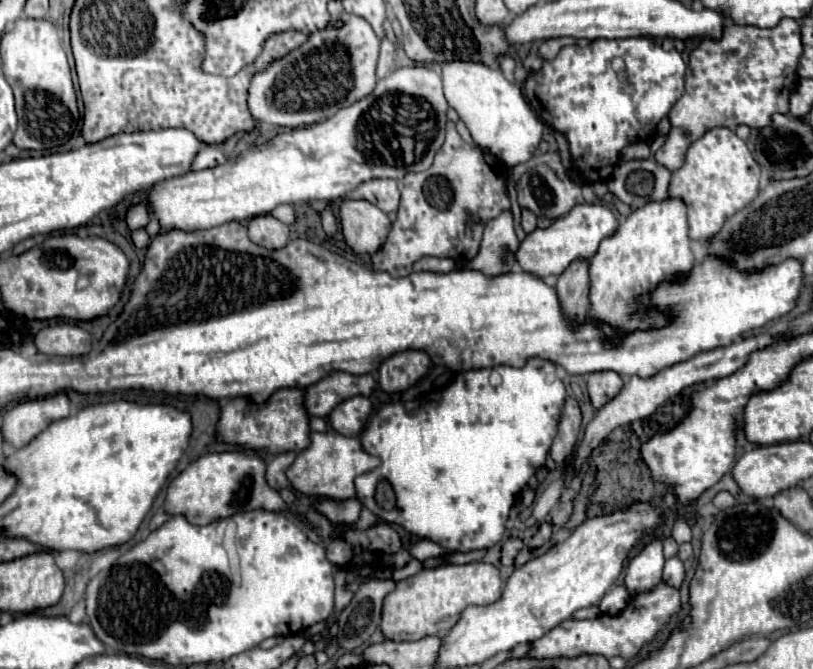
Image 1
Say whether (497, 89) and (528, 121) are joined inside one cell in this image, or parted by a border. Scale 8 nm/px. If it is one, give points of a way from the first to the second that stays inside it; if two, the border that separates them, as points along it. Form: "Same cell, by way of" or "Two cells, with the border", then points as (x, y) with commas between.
Same cell, by way of (501, 87)

